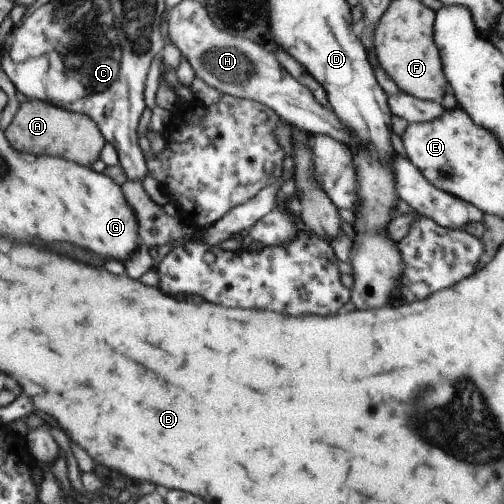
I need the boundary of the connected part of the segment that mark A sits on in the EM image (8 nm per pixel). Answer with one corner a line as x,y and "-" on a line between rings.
38,96
27,98
20,105
13,122
8,126
7,138
19,152
33,152
33,154
53,154
77,164
89,167
95,160
101,159
103,147
106,146
106,136
103,136
99,125
89,116
71,112
41,100

